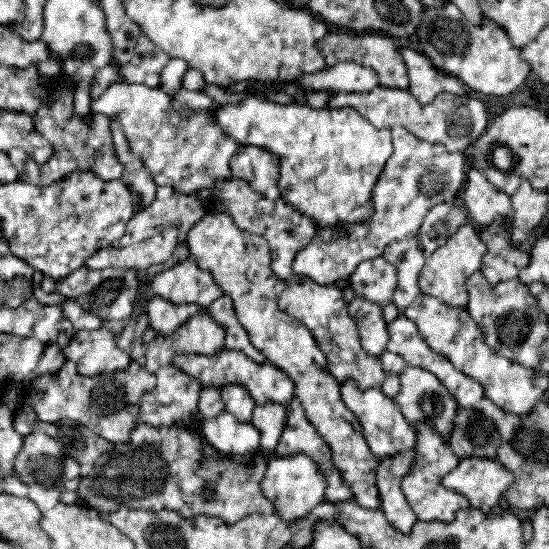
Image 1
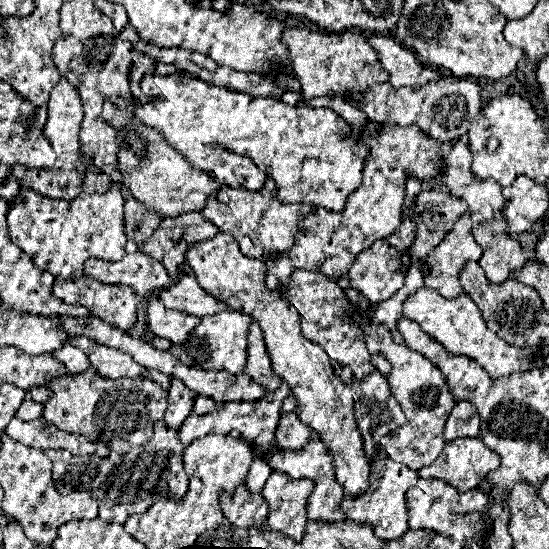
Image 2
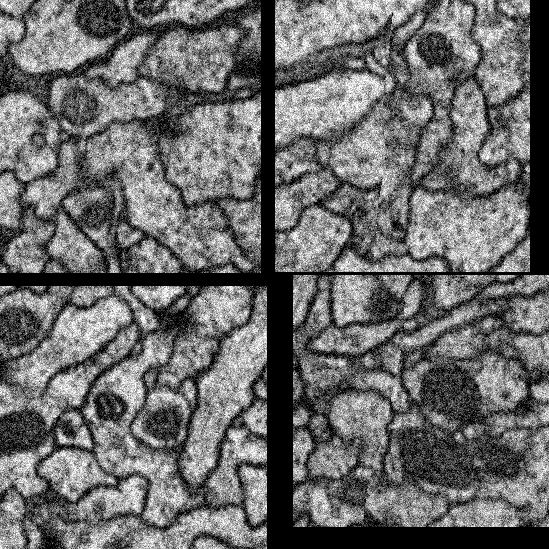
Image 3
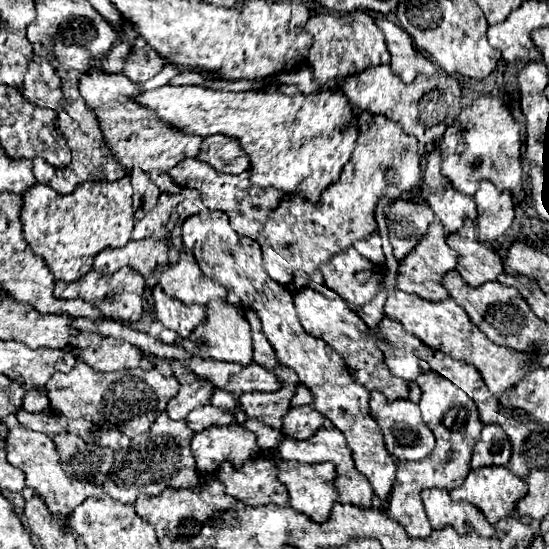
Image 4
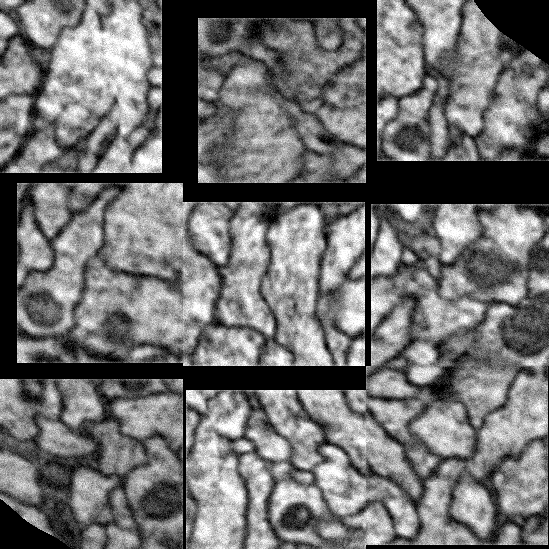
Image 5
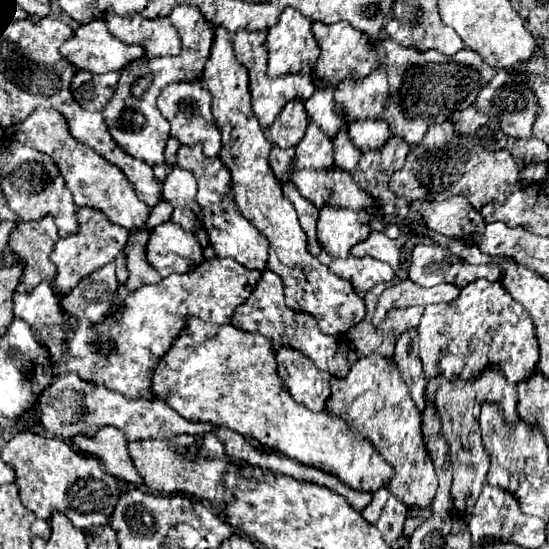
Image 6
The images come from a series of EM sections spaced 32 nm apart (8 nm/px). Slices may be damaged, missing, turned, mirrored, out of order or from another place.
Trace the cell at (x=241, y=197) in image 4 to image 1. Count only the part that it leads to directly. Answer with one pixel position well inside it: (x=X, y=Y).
(x=286, y=231)

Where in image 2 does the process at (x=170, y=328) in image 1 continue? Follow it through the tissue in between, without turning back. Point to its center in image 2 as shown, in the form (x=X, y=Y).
(x=175, y=326)

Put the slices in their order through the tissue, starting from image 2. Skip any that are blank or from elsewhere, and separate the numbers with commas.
2, 3, 4, 6, 5, 1

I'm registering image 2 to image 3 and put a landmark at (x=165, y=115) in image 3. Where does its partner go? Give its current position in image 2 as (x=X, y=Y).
(x=363, y=120)

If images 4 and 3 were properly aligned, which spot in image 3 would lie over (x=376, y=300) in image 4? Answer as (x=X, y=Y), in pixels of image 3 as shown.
(x=138, y=304)

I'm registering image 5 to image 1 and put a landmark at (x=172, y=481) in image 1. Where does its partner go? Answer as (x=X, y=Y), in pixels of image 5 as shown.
(x=517, y=358)

